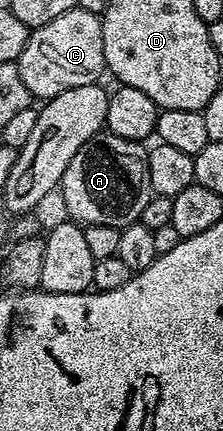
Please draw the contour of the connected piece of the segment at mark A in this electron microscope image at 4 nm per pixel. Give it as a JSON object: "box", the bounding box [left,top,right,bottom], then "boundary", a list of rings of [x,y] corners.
{"box":[60,130,150,229],"boundary":[[[108,130],[97,132],[80,150],[76,150],[76,158],[68,162],[68,170],[64,170],[60,193],[62,200],[66,203],[69,219],[83,225],[89,226],[112,226],[113,228],[124,229],[129,224],[137,224],[144,214],[144,206],[148,206],[150,197],[150,179],[148,178],[148,151],[145,143],[120,138]]]}

